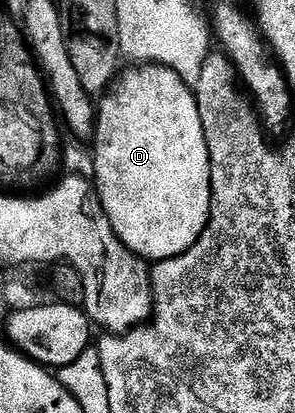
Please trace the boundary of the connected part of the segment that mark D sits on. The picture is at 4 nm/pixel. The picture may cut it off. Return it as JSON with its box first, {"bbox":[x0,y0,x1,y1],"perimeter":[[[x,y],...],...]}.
{"bbox":[93,64,211,264],"perimeter":[[[139,64],[134,68],[124,69],[111,83],[109,89],[98,99],[97,117],[95,119],[95,136],[93,139],[93,155],[95,159],[95,175],[93,186],[97,191],[99,204],[103,208],[103,215],[109,220],[111,230],[118,236],[120,242],[138,258],[154,264],[164,262],[170,258],[176,258],[185,253],[203,234],[207,221],[211,215],[211,161],[209,160],[208,148],[205,144],[203,125],[199,116],[199,109],[195,103],[195,95],[192,89],[183,85],[178,78],[169,70],[154,64]]]}

